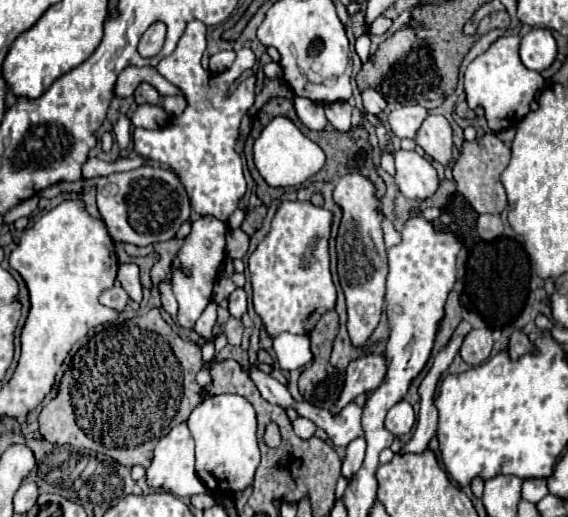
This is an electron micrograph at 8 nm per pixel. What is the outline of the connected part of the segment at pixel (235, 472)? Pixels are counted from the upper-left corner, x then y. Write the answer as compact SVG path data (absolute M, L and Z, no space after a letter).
M237 394L205 398L189 416L189 430L195 438L195 470L203 484L213 492L243 492L253 484L259 466L257 420L253 406Z

